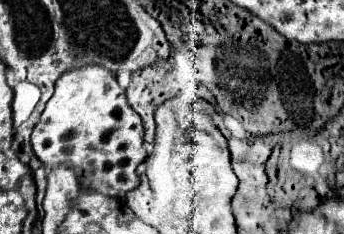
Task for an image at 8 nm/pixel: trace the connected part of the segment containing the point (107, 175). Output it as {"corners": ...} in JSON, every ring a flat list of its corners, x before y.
{"corners":[[95,64,69,70,57,80,55,94,33,128,31,148,45,168,53,170,67,164,75,168,83,188,99,190,113,198,123,198,123,192,139,186,137,166,147,158,139,114,129,106,115,76]]}

